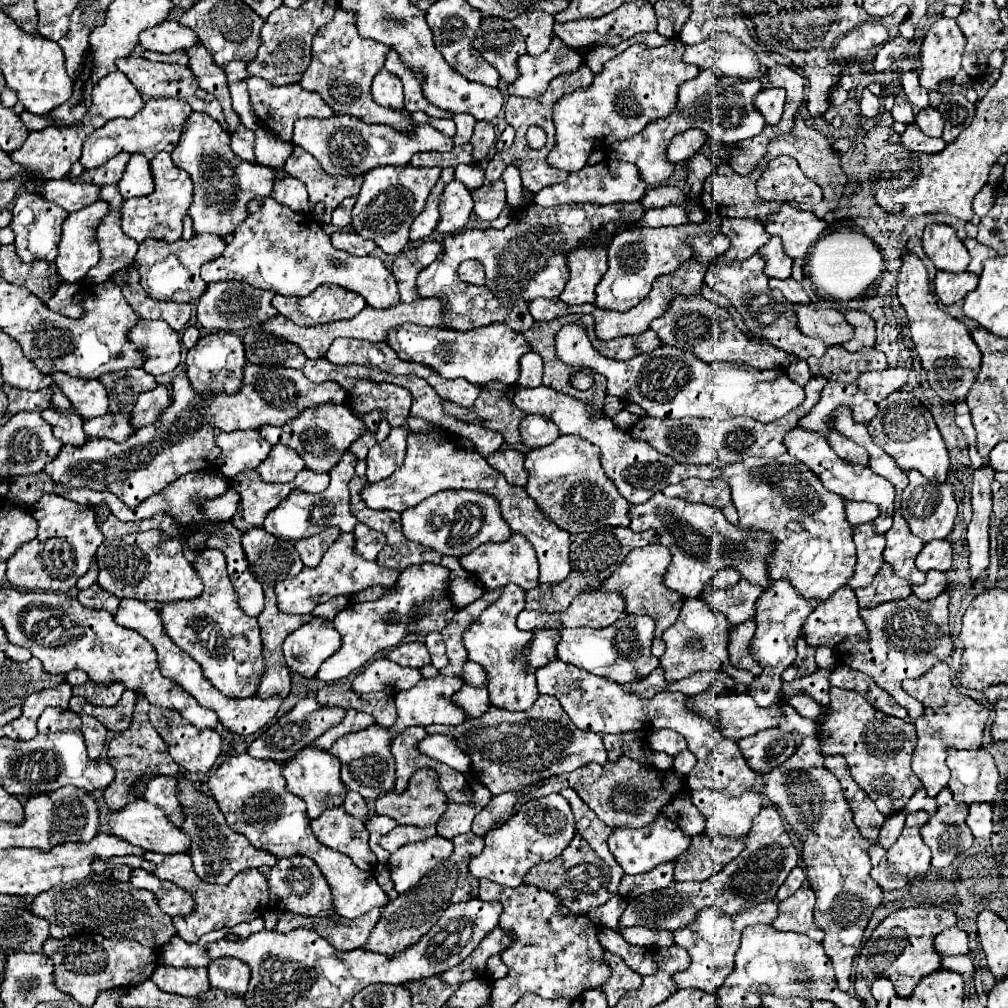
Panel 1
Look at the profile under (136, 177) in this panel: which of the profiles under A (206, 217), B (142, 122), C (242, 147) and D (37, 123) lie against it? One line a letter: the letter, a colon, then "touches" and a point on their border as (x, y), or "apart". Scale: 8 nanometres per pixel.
A: apart
B: touches (142, 155)
C: apart
D: apart

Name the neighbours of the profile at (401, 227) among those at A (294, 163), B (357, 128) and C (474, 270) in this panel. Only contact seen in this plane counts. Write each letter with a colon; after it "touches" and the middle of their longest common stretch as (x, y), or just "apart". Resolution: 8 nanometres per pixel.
A: touches (360, 186)
B: touches (385, 165)
C: apart

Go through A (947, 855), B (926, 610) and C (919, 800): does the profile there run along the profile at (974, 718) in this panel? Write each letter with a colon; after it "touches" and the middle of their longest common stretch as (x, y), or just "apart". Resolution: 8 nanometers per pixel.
A: touches (940, 791)
B: touches (914, 678)
C: touches (927, 793)

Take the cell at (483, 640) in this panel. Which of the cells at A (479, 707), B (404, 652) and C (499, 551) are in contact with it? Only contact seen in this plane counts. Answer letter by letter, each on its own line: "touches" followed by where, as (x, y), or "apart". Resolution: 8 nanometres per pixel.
A: touches (488, 695)
B: apart
C: touches (513, 584)

